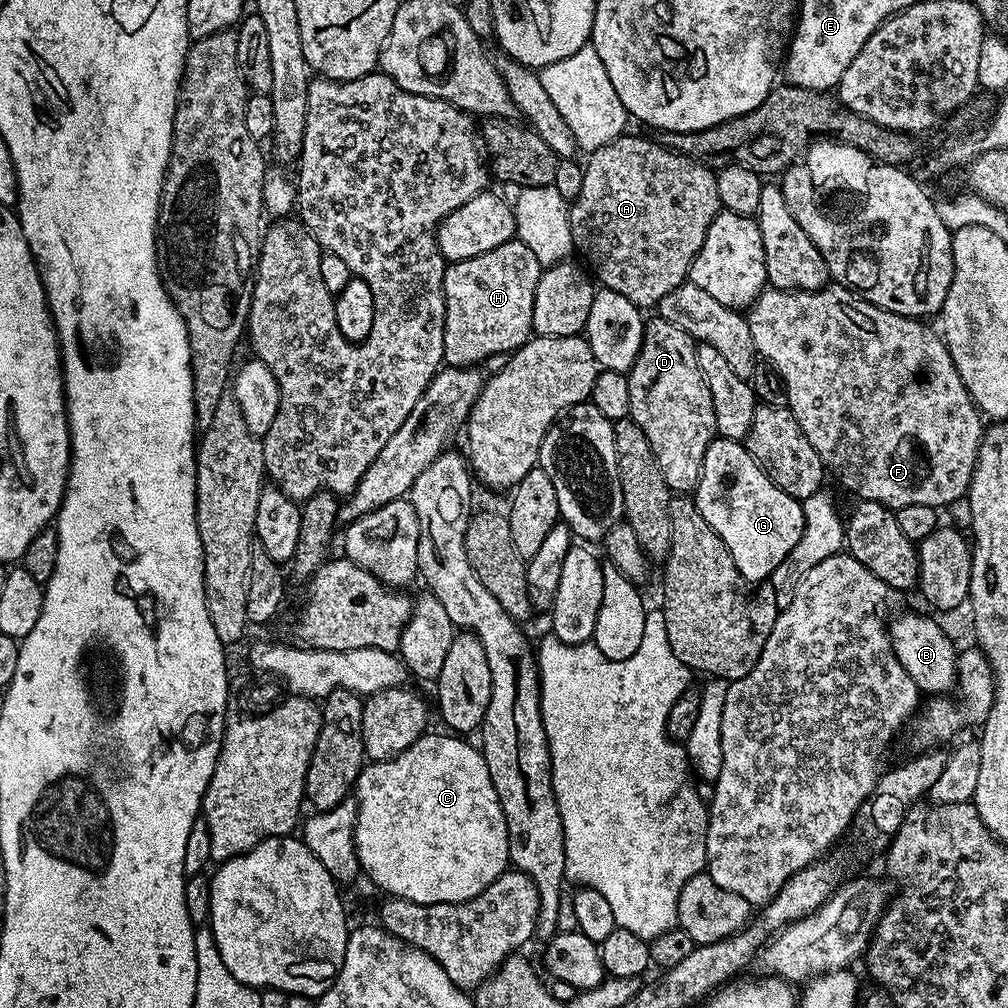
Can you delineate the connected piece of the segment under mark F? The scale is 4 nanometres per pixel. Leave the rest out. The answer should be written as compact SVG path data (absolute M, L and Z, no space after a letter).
M835 282L829 283L823 288L813 288L811 290L789 290L786 288L773 288L771 286L765 287L764 291L760 293L760 296L753 302L752 307L747 309L746 315L748 317L748 325L750 326L750 334L754 337L754 346L756 347L757 353L767 363L771 364L775 368L778 375L784 379L784 389L788 392L788 402L787 407L794 414L794 418L798 422L798 426L802 426L802 434L806 434L806 438L810 438L810 446L814 446L814 450L818 450L820 455L820 460L823 462L825 469L829 473L832 472L836 475L836 480L845 488L848 492L853 492L856 498L860 500L873 500L879 504L884 504L886 507L893 510L901 508L902 506L930 506L934 509L939 509L940 504L952 504L955 500L963 501L968 495L968 487L972 481L972 475L974 474L974 466L976 465L976 458L978 456L978 450L980 449L980 440L984 437L985 425L980 424L982 421L981 413L978 411L976 403L970 398L970 394L966 390L966 386L962 382L962 378L958 374L958 370L954 366L954 362L950 358L948 353L948 348L945 346L941 333L937 331L935 327L923 328L921 321L919 319L910 316L899 316L893 312L889 312L887 308L879 308L874 306L870 302L863 300L859 294L852 291L851 288L845 288L843 284L838 284Z

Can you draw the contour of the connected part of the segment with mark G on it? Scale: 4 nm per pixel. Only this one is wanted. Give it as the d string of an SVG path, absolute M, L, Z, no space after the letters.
M713 438L706 454L702 458L700 481L694 489L696 509L710 522L710 526L726 542L738 570L748 580L764 582L769 579L772 571L778 566L803 534L803 506L801 501L786 494L774 481L768 477L760 463L748 453L747 447L738 440Z

